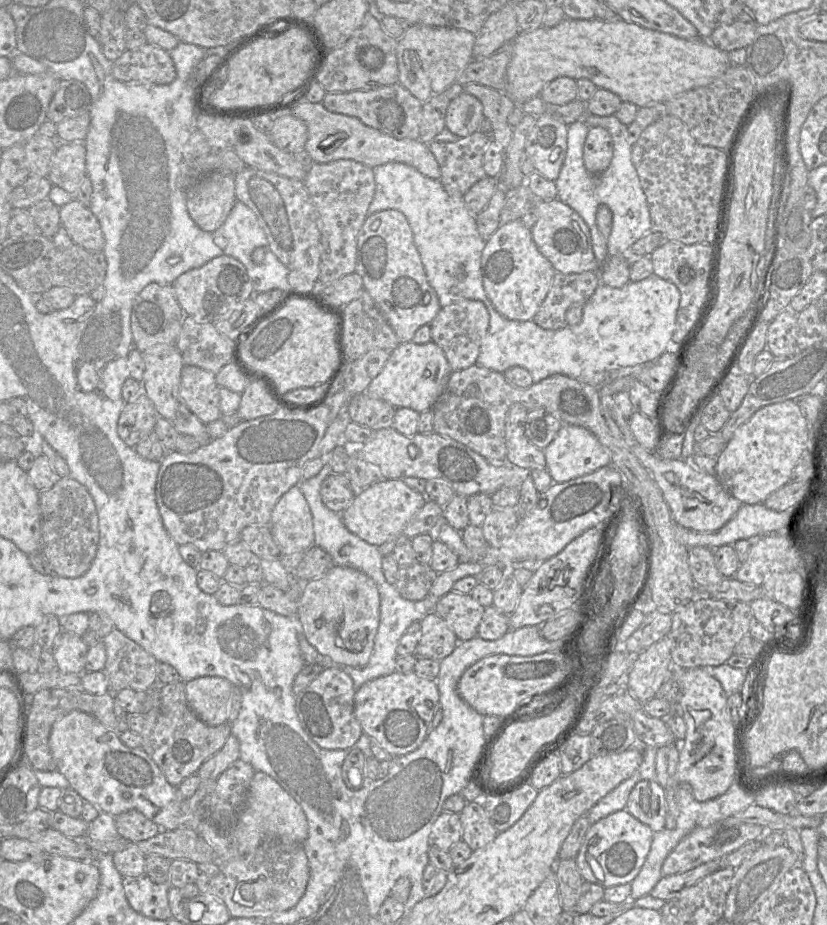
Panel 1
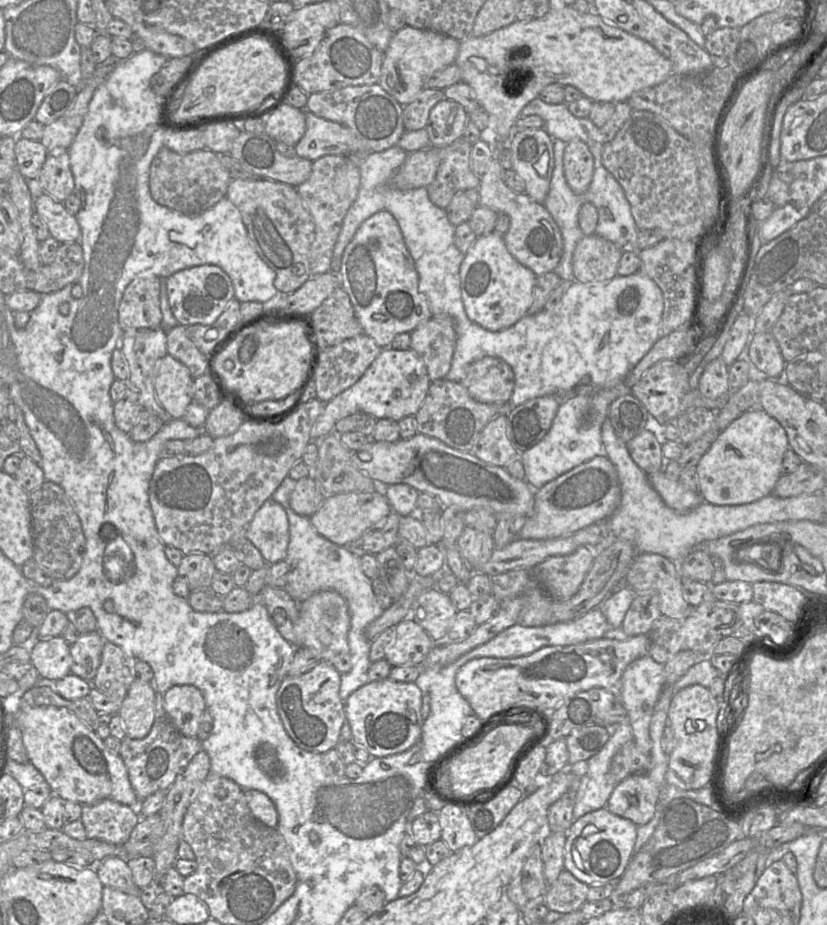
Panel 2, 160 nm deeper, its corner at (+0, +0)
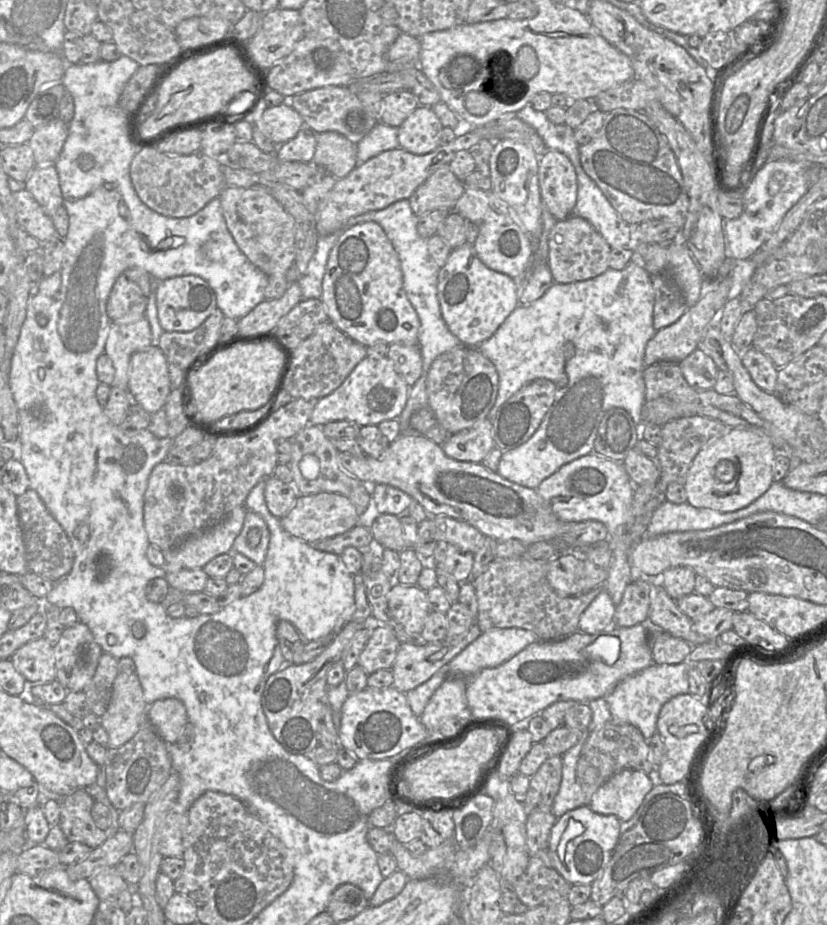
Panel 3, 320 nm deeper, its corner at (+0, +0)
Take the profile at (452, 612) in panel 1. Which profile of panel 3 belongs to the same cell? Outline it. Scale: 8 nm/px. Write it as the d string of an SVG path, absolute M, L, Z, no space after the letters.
M395 583L387 595L389 615L406 632L419 636L431 613L427 591Z

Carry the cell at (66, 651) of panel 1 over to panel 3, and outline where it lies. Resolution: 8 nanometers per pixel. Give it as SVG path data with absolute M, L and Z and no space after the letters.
M44 637L32 640L18 648L10 660L26 681L48 683L56 680L54 644Z

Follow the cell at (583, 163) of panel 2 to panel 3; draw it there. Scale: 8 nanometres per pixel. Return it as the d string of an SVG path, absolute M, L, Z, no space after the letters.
M547 149L538 160L538 181L543 207L557 220L572 215L578 182L571 161L559 151Z

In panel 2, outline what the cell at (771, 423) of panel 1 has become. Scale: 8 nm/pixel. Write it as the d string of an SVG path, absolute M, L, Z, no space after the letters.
M761 408L743 413L719 435L696 465L698 492L703 502L742 505L772 494L788 449L786 431L775 418Z

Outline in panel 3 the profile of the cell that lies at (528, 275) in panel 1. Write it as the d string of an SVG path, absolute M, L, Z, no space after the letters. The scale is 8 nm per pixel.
M473 244L452 250L438 273L437 297L450 332L463 346L472 348L490 338L519 305L513 278L488 268L477 256Z

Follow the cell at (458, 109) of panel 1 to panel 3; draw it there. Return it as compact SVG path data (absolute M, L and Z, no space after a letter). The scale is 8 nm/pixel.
M419 106L398 127L399 147L424 155L441 146L443 125L429 106Z

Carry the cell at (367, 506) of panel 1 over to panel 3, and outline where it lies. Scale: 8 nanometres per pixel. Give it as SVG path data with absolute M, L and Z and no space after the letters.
M320 492L299 496L294 508L280 518L280 524L290 535L311 544L354 528L358 519L356 509L348 498L337 493Z

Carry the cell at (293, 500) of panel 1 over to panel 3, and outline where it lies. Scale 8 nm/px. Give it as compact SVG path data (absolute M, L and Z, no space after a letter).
M248 511L242 530L234 540L231 552L243 554L257 566L263 565L269 541L270 532L264 519L259 514Z

